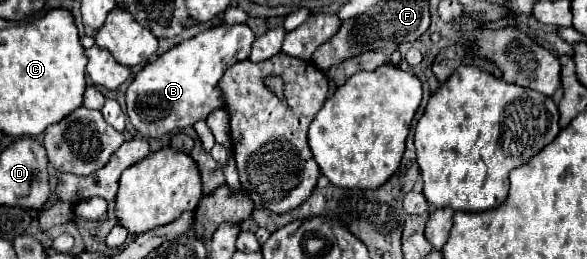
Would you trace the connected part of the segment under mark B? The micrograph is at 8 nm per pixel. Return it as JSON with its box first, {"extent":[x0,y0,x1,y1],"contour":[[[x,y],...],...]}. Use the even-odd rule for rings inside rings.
{"extent":[126,25,254,137],"contour":[[[216,25],[212,29],[206,29],[198,33],[192,39],[184,39],[178,45],[174,45],[170,51],[160,55],[156,61],[148,63],[130,83],[126,91],[126,113],[130,117],[130,123],[134,129],[144,135],[144,137],[162,137],[166,133],[174,133],[178,129],[190,127],[200,119],[206,119],[206,115],[214,109],[222,107],[220,91],[218,91],[218,81],[222,79],[224,71],[232,67],[238,61],[248,59],[252,43],[254,43],[254,33],[248,25]]]}

